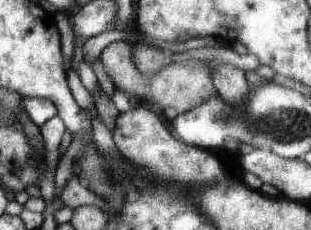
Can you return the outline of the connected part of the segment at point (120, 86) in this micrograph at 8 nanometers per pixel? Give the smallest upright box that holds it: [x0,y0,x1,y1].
[99,40,216,113]

